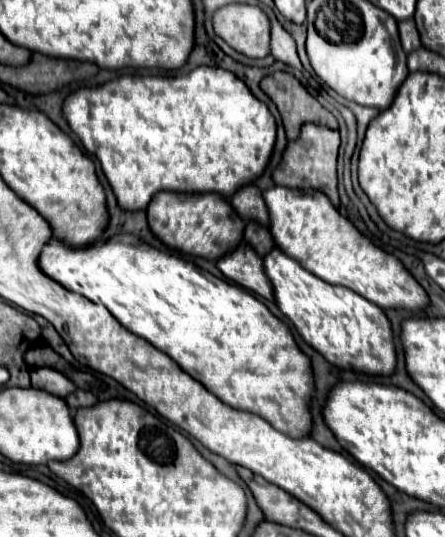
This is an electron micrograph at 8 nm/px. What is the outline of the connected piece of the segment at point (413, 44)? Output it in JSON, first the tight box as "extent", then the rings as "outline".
{"extent":[398,20,420,54],"outline":[[[402,20],[402,22],[398,22],[398,28],[400,28],[400,40],[402,40],[404,52],[410,54],[412,50],[418,50],[420,48],[420,36],[418,36],[414,20]]]}

